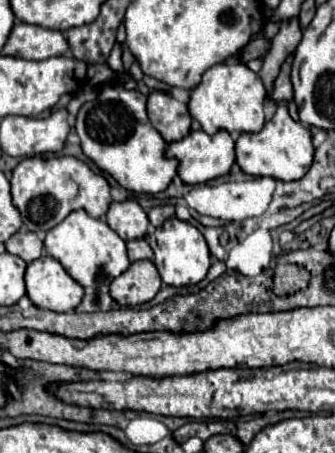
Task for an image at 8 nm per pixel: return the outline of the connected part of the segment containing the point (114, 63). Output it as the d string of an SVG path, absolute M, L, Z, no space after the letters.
M116 43L107 60L109 67L116 72L124 71L122 63L122 51L123 51L123 45Z

